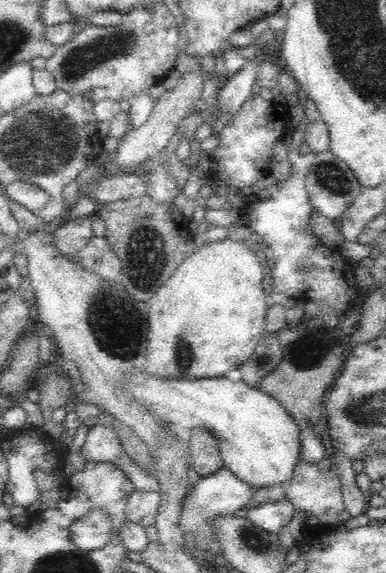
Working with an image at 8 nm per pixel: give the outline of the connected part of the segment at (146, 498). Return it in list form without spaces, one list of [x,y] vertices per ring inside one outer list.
[[[132,492],[126,506],[128,522],[140,524],[144,528],[156,524],[158,510],[160,510],[160,492]]]

